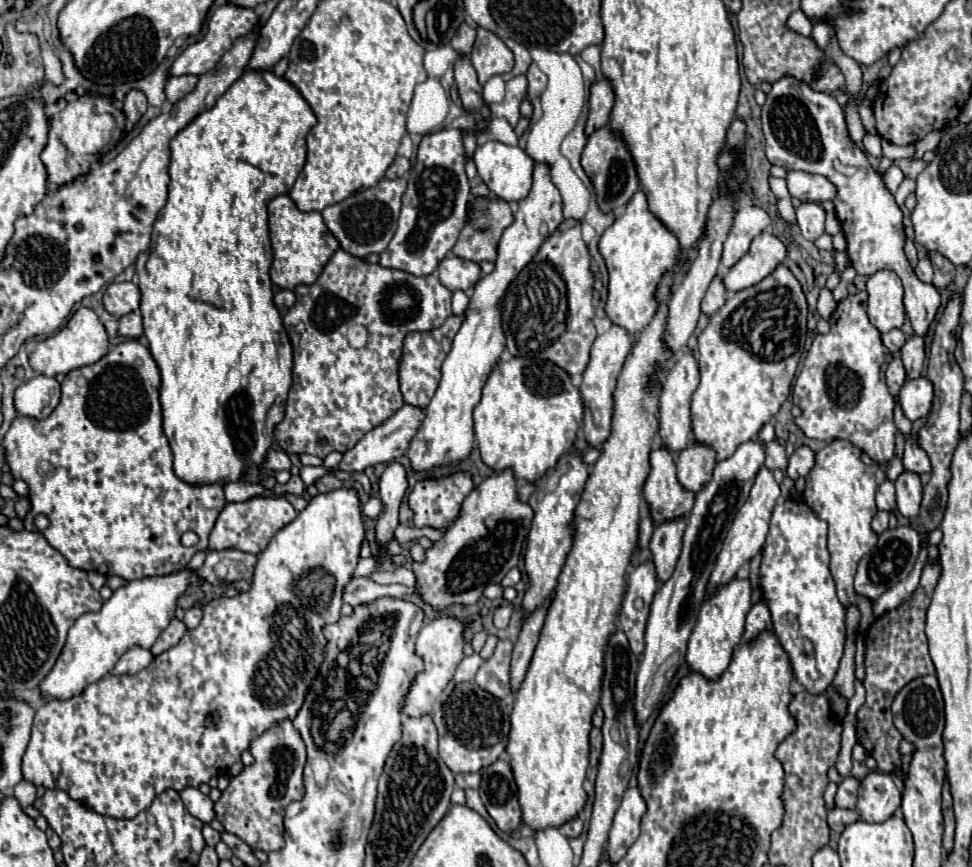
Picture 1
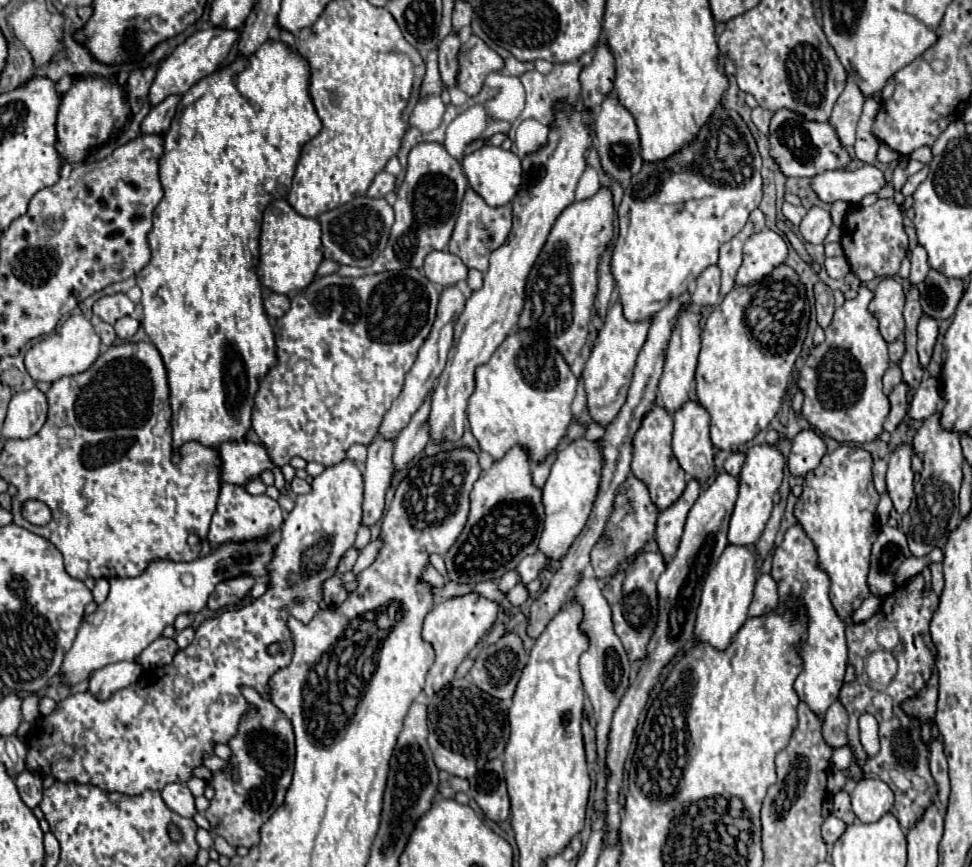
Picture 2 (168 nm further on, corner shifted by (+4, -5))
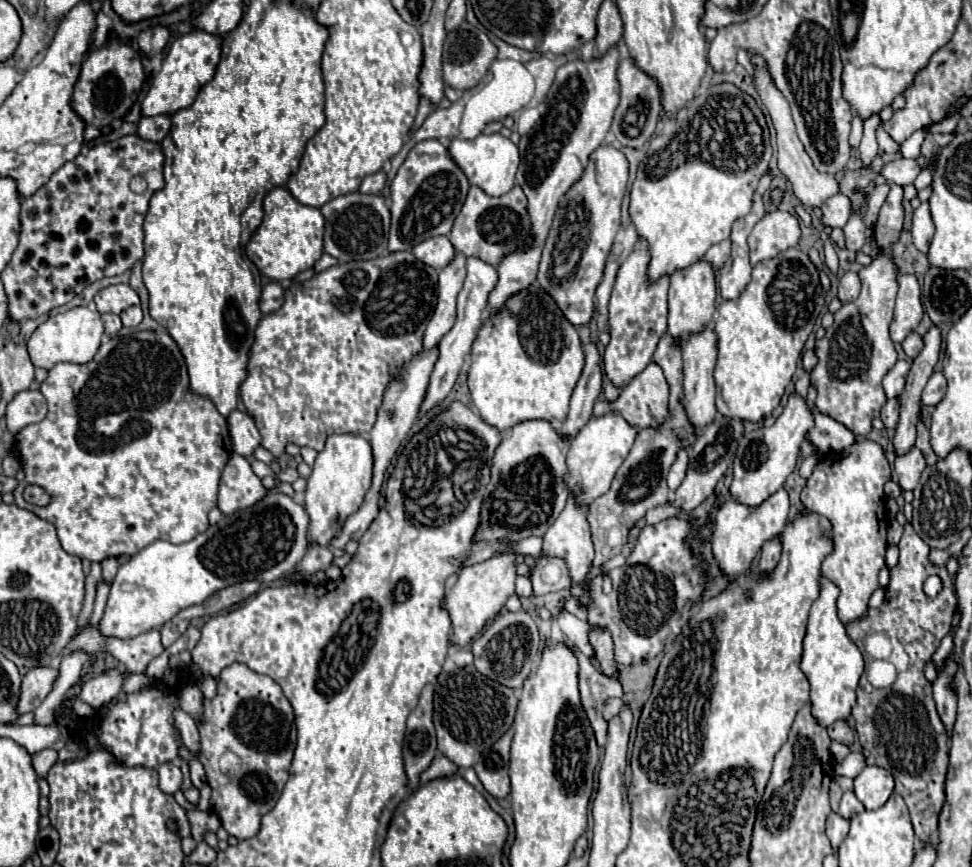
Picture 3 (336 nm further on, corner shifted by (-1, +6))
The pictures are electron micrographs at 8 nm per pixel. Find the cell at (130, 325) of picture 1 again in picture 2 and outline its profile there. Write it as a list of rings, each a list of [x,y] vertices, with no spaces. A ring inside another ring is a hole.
[[[123,317],[123,319],[119,319],[119,321],[115,323],[115,333],[117,333],[117,337],[119,337],[119,339],[125,339],[125,341],[129,341],[129,339],[137,333],[137,329],[139,329],[139,323],[137,323],[133,317]]]

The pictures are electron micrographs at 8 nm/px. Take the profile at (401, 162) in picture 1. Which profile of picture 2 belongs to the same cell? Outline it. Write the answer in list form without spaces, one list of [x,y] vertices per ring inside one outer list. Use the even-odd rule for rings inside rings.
[[[381,171],[381,173],[373,179],[367,195],[369,195],[369,197],[385,197],[385,195],[387,195],[389,191],[393,191],[393,189],[395,189],[395,177],[393,177],[391,173],[387,173],[387,171]]]

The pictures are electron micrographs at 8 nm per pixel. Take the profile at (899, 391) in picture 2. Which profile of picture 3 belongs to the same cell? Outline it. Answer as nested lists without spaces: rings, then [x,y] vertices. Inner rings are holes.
[[[894,398],[894,400],[888,400],[886,402],[886,406],[882,408],[882,414],[880,414],[880,418],[882,418],[882,422],[884,422],[884,426],[890,430],[890,428],[896,428],[896,424],[898,424],[898,400]]]

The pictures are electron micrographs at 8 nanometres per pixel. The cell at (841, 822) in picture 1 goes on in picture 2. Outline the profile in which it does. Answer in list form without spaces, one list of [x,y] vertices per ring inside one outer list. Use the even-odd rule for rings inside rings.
[[[829,815],[829,817],[823,821],[823,839],[825,839],[825,843],[827,843],[829,849],[831,849],[833,843],[841,837],[843,831],[845,831],[845,823],[843,823],[839,817]]]

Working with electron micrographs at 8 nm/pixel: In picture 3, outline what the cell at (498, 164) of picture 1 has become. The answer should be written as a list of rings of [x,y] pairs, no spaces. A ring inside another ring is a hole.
[[[480,134],[472,140],[452,138],[448,154],[456,162],[456,166],[466,174],[470,184],[482,188],[488,196],[502,196],[514,186],[514,176],[520,164],[520,156],[516,144],[512,144],[510,138],[504,138],[502,134]]]

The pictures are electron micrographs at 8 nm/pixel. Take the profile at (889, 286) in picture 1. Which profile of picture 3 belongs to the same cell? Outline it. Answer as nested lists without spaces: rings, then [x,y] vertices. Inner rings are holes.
[[[900,274],[898,284],[900,290],[896,298],[894,320],[890,324],[890,336],[894,342],[902,342],[910,332],[914,332],[924,316],[924,308],[920,302],[920,286],[916,276]]]

